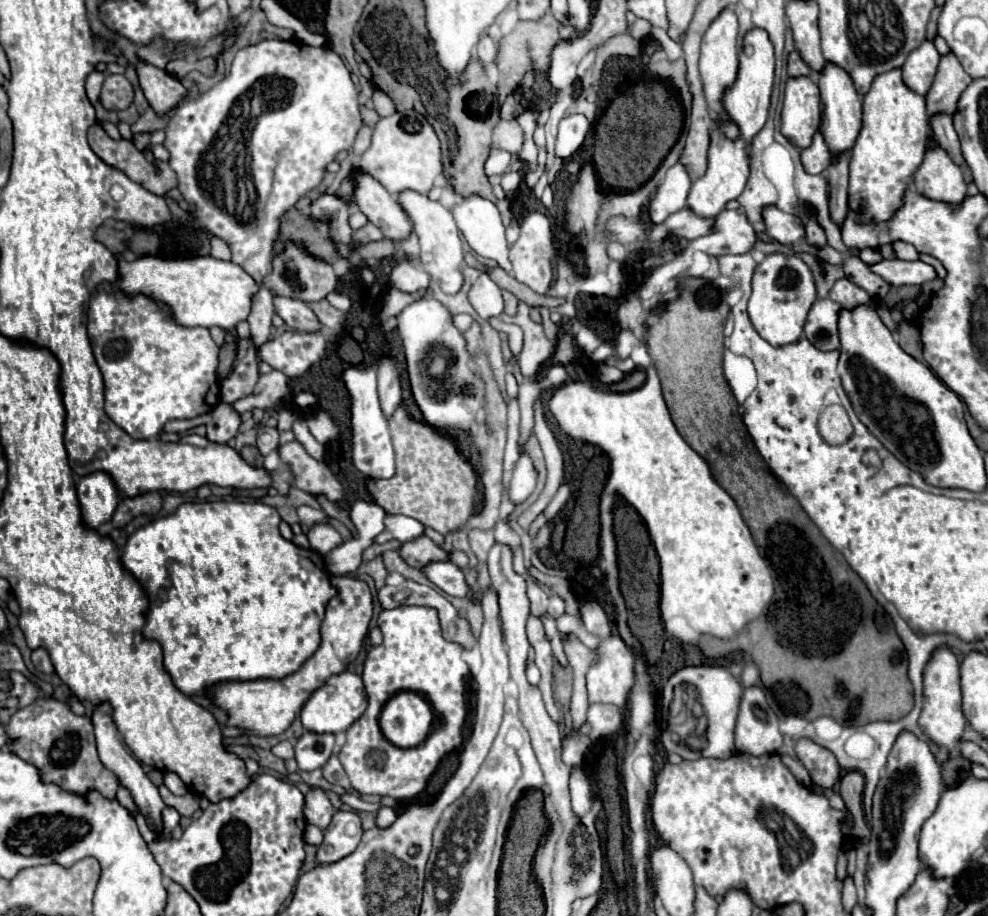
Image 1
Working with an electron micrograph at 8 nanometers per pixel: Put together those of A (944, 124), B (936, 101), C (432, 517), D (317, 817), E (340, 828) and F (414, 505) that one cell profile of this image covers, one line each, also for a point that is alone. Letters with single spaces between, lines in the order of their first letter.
A
B
C F
D
E

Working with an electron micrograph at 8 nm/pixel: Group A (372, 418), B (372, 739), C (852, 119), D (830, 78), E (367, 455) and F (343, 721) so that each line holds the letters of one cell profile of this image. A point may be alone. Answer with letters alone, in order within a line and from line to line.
A E
B
C D
F

